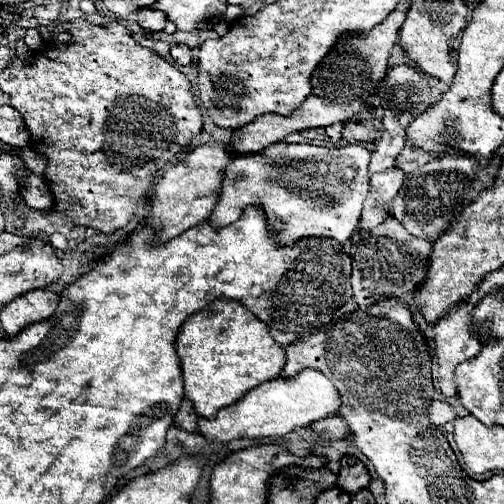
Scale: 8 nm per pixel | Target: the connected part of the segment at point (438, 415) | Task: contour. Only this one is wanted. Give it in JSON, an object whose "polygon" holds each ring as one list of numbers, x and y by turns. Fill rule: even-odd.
{"polygon":[[435,400,429,408,429,420,435,426,443,426,447,422,453,422,457,418,455,408,447,400]]}

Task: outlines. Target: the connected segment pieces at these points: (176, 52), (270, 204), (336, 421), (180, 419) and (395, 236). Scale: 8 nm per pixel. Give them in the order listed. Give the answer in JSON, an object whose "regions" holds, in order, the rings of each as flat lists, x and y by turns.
{"regions":[[[175,44,175,46,171,48,171,58,173,58,177,64,187,66,187,64,193,60,193,50,191,50,189,46,185,46,185,44]],[[283,142,273,144,257,154,247,154,229,164,229,168,225,168,221,200,207,220,213,226,227,226,239,220,243,208,255,204,263,206,267,218,271,220,271,226,279,232,279,240,285,244,293,244,295,240,307,236,327,236,345,244,349,236,357,230,363,202,371,192,369,172,367,172,371,156,373,156,371,150,363,148,361,144,349,144,343,148,323,148,311,144,283,144]],[[333,414,331,418,325,418,325,420,321,420,321,422,315,422,313,426,311,426,315,432,319,432,321,436,325,436,325,438,329,438,329,440,337,440,337,438,347,438,347,434,349,434,349,426,345,424,345,420,341,418,341,416,337,416,337,414]],[[183,398,179,412,175,414,175,426,179,426,185,432,197,432,197,422,199,422,199,416,195,414,193,404]],[[393,216,373,230,357,230,351,242,345,244,345,252,353,260,351,286,359,308,369,308,393,296,399,300,413,300,415,292,427,278,433,244,435,240,431,238,417,238,409,234]]]}

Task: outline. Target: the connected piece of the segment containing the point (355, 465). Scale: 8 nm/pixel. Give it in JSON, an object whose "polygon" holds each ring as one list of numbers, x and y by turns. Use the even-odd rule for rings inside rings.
{"polygon":[[345,456,341,458,341,470,339,470,339,478,337,478,337,486,343,488,349,494,355,494,363,488,367,488,371,482,369,470,365,468,365,464,355,458,355,456]]}

